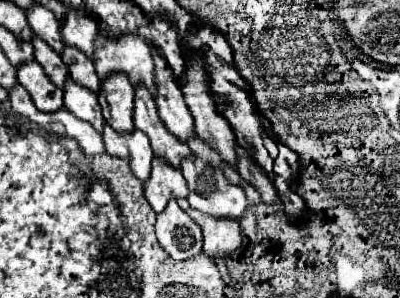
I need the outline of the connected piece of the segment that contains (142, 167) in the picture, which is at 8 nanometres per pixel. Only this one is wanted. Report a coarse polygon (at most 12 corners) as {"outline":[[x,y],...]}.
{"outline":[[105,125],[109,155],[131,161],[141,181],[149,179],[153,151],[145,133],[119,135]]}

